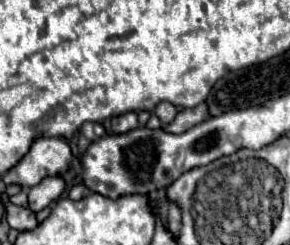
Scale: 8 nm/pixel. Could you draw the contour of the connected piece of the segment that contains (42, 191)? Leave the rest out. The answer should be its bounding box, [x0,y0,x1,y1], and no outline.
[28,176,66,212]

